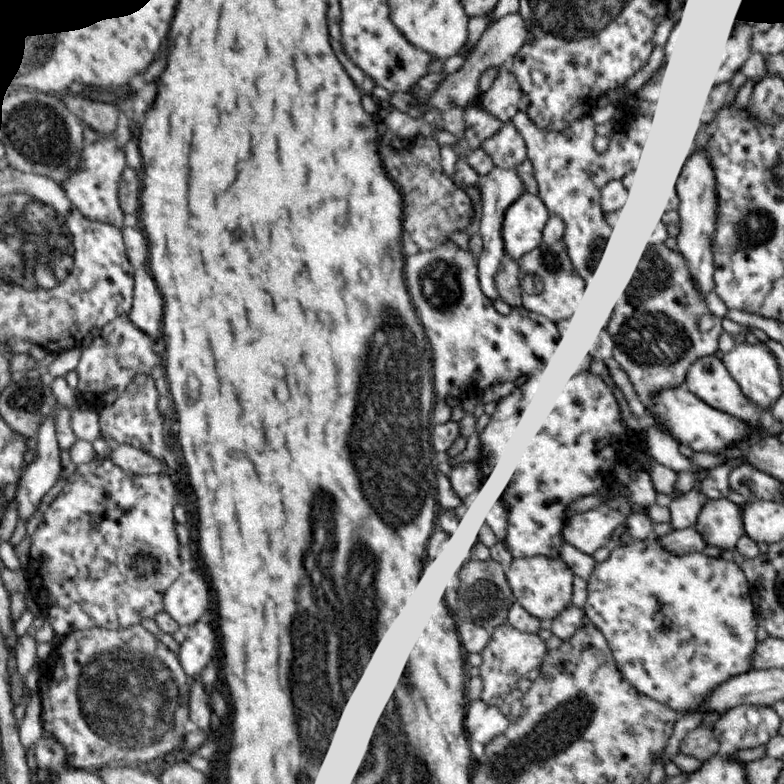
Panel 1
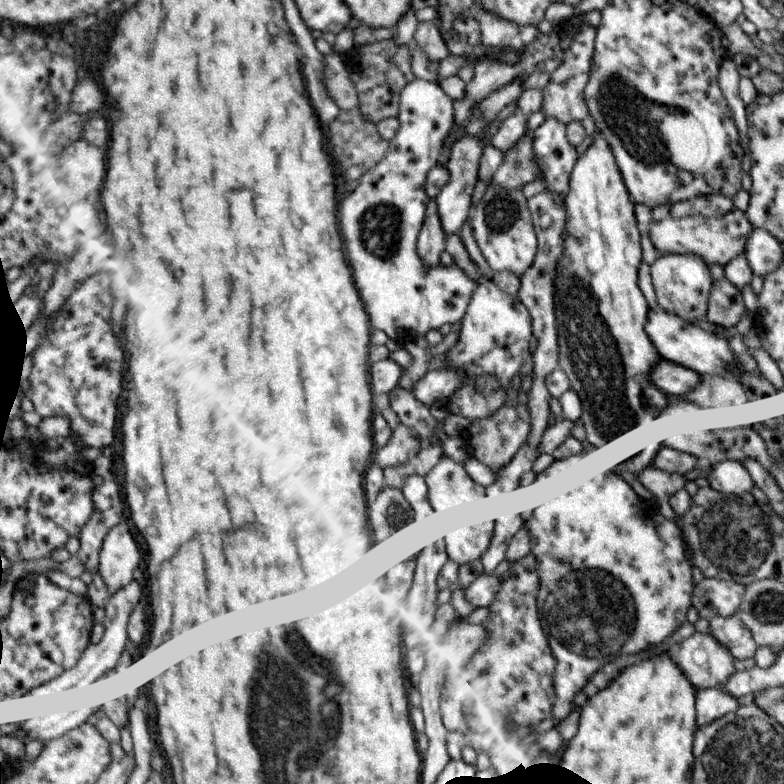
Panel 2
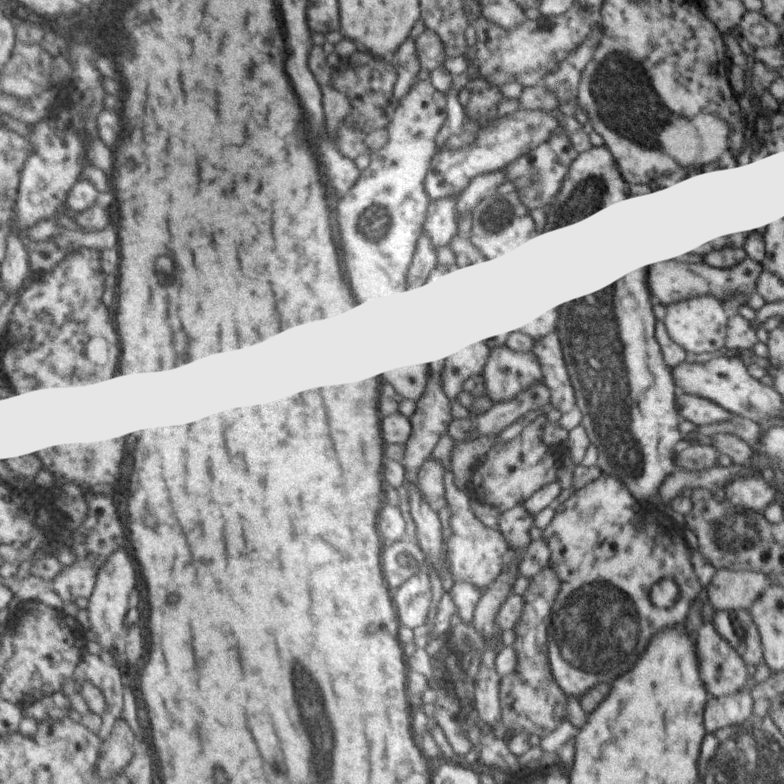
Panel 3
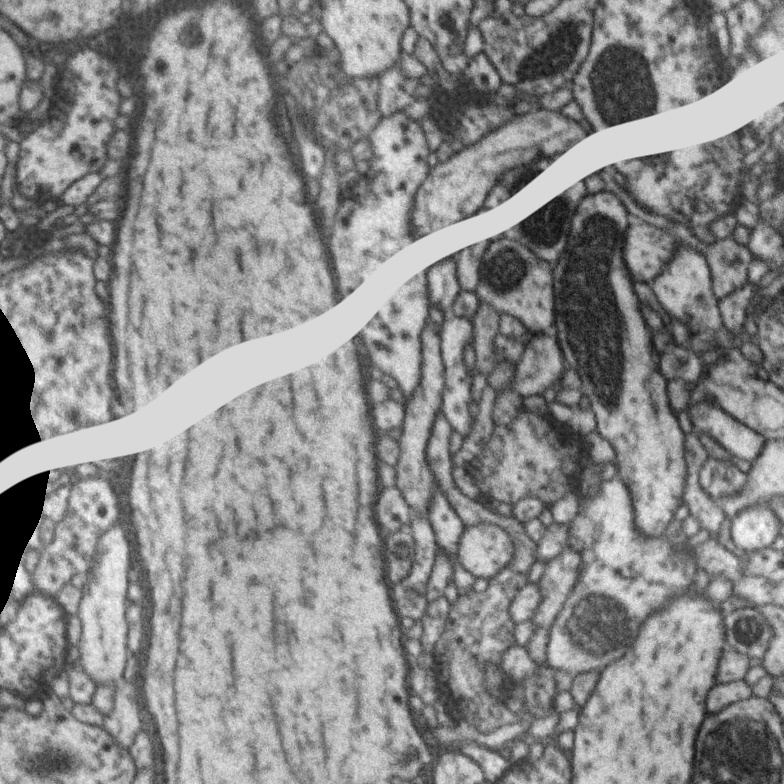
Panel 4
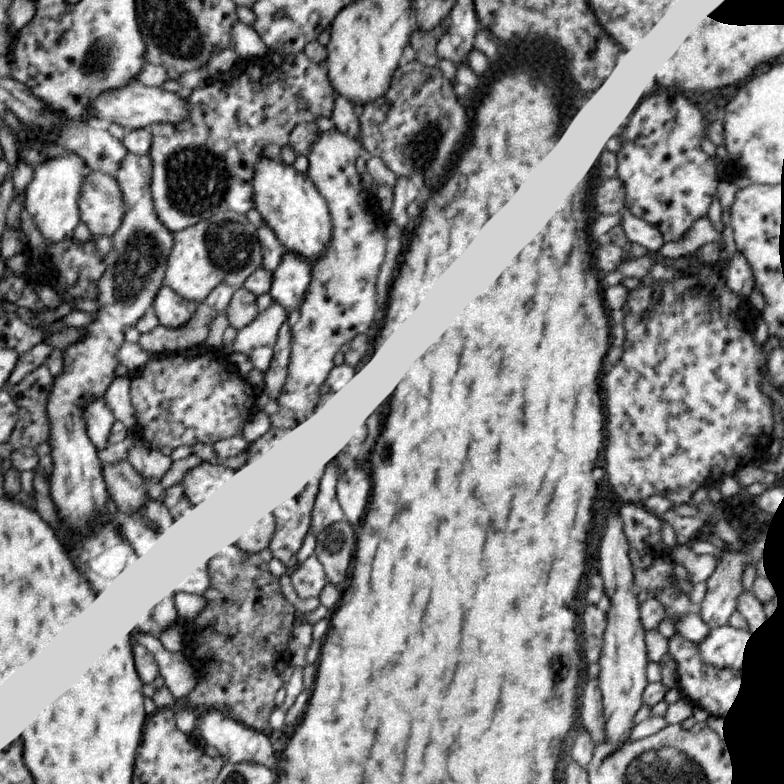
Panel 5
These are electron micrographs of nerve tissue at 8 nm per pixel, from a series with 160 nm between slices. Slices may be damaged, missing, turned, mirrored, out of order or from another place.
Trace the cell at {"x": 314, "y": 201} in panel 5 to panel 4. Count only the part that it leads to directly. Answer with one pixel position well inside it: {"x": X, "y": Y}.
{"x": 456, "y": 189}

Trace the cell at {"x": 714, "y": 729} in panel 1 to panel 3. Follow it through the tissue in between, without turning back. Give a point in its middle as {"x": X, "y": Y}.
{"x": 722, "y": 670}

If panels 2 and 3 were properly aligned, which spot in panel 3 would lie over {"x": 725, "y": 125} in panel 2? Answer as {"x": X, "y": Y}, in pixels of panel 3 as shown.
{"x": 730, "y": 129}

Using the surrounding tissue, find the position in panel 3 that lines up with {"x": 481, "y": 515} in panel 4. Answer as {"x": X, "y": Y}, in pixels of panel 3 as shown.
{"x": 477, "y": 521}

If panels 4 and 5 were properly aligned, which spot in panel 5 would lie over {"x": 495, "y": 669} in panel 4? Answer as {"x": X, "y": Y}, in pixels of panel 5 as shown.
{"x": 228, "y": 649}

